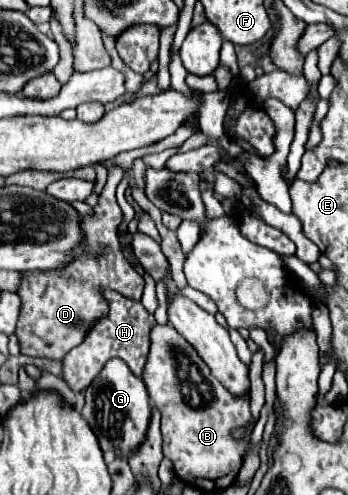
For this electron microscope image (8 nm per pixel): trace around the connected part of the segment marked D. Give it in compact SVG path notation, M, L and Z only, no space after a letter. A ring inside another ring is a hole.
M112 166L108 170L108 182L98 198L98 204L92 208L92 214L80 214L80 230L84 240L78 250L96 252L96 256L74 254L74 258L62 268L24 272L18 286L20 316L16 326L22 354L60 360L64 354L68 354L68 350L82 344L90 328L108 314L108 302L102 290L116 290L127 298L141 300L144 278L126 260L118 240L118 224L122 220L122 212L116 204L116 186L120 184L122 176L124 168Z

